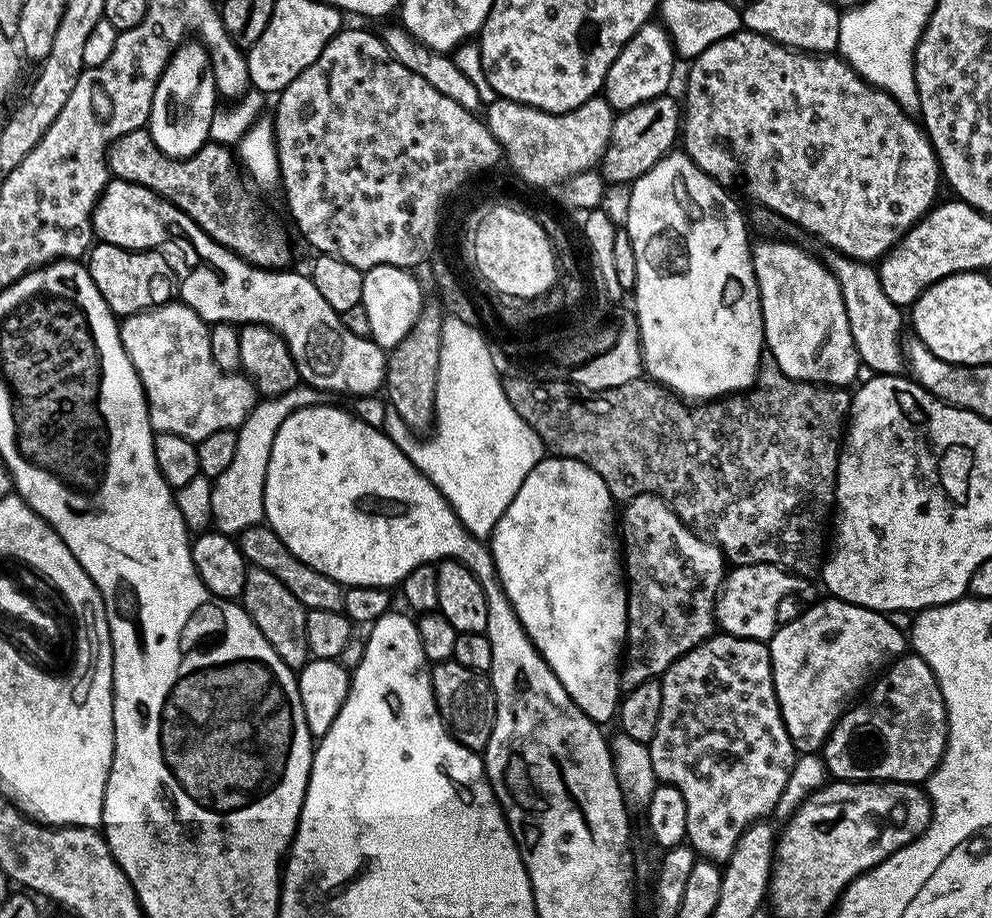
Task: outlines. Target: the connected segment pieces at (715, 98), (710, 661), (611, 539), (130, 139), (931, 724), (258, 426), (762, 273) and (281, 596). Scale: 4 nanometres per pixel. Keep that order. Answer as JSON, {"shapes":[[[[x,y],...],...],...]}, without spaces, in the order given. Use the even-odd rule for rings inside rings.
{"shapes":[[[[741,30],[730,38],[722,38],[722,42],[714,42],[701,56],[691,61],[692,73],[688,76],[688,108],[686,104],[686,120],[696,124],[709,116],[716,120],[716,152],[691,153],[692,160],[703,172],[710,174],[719,184],[733,186],[741,184],[744,192],[753,201],[753,205],[769,208],[780,215],[781,221],[797,224],[804,232],[817,236],[831,251],[841,252],[855,260],[865,262],[879,261],[900,239],[913,228],[926,213],[932,211],[937,203],[936,191],[942,188],[940,161],[928,140],[928,134],[918,123],[911,112],[902,110],[902,106],[890,94],[881,88],[873,88],[853,70],[845,60],[836,54],[816,55],[797,52],[795,48],[786,48],[783,44],[775,44],[757,32]]],[[[713,634],[707,640],[703,640],[699,646],[689,650],[685,656],[679,656],[664,671],[660,685],[662,686],[662,714],[658,714],[658,730],[654,730],[654,738],[652,743],[648,745],[650,766],[654,766],[654,774],[659,783],[669,784],[682,790],[682,798],[686,802],[687,843],[692,845],[697,857],[713,862],[726,862],[730,858],[730,854],[734,854],[734,846],[738,842],[738,838],[742,838],[748,825],[763,821],[767,817],[764,815],[775,809],[776,803],[780,801],[782,790],[786,790],[786,782],[790,778],[792,765],[795,764],[798,755],[795,746],[792,745],[792,739],[786,730],[778,706],[768,644],[763,640],[747,640],[741,636]]],[[[549,455],[541,458],[526,474],[526,482],[518,486],[518,494],[514,494],[514,502],[506,506],[502,518],[496,523],[496,529],[492,531],[490,537],[490,547],[492,557],[496,563],[496,573],[500,576],[500,585],[506,590],[526,634],[534,642],[534,646],[542,654],[542,658],[558,674],[558,682],[566,686],[566,694],[585,714],[601,726],[607,725],[607,720],[617,715],[622,699],[622,689],[620,687],[620,669],[622,667],[622,653],[626,647],[628,639],[628,589],[626,587],[626,572],[622,567],[622,548],[618,543],[618,516],[612,513],[614,501],[606,482],[590,466],[586,466],[577,460],[567,460],[564,456]]],[[[139,128],[118,138],[108,149],[106,159],[108,171],[115,179],[149,188],[163,200],[169,200],[207,236],[214,238],[223,248],[230,249],[234,255],[242,257],[248,264],[269,270],[284,270],[291,265],[288,263],[292,260],[292,244],[283,226],[270,213],[260,209],[231,147],[209,142],[190,158],[175,160],[162,154],[151,134]]],[[[905,654],[889,664],[883,675],[871,685],[867,695],[853,703],[832,727],[832,733],[822,749],[822,759],[825,769],[831,775],[833,772],[836,780],[919,785],[927,781],[932,771],[940,765],[947,747],[948,711],[936,675],[921,656]]],[[[302,382],[280,396],[257,401],[237,431],[238,449],[234,461],[213,481],[211,512],[217,531],[234,536],[264,520],[266,467],[269,466],[274,434],[290,413],[317,404],[321,398],[322,394],[316,388]]],[[[760,238],[751,245],[752,249],[752,265],[754,266],[754,274],[756,281],[760,287],[760,305],[762,306],[762,318],[764,319],[764,342],[767,351],[778,362],[778,366],[790,378],[795,380],[807,380],[809,384],[822,384],[825,386],[848,386],[851,380],[855,378],[856,371],[861,371],[862,365],[860,356],[856,352],[854,346],[854,338],[850,338],[850,322],[846,318],[846,306],[842,302],[842,290],[838,286],[838,282],[834,278],[834,274],[829,270],[823,259],[811,256],[804,248],[799,248],[796,244],[791,244],[785,238]]],[[[249,567],[242,607],[246,610],[246,614],[250,614],[254,626],[262,630],[262,638],[266,638],[270,646],[274,646],[274,654],[278,654],[278,658],[282,658],[282,662],[286,662],[288,668],[299,670],[308,664],[310,659],[306,642],[308,609],[302,606],[302,602],[298,602],[298,598],[294,598],[294,594],[290,594],[290,590],[286,590],[286,586],[282,586],[282,582],[278,582],[278,578],[274,578],[274,574],[261,568]]]]}

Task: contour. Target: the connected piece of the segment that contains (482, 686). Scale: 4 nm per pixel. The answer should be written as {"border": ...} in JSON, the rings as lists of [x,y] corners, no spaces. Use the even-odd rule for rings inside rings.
{"border":[[[453,659],[431,665],[430,671],[434,702],[444,725],[462,746],[472,749],[473,752],[483,753],[485,746],[490,742],[496,717],[496,695],[492,689],[491,679],[483,672],[466,670],[466,666],[458,666],[458,662]]]}

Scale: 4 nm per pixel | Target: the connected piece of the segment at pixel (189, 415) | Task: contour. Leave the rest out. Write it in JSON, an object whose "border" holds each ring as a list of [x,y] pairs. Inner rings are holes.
{"border":[[[183,302],[159,304],[138,314],[130,314],[119,321],[122,346],[142,382],[148,400],[148,417],[153,433],[178,434],[198,442],[204,438],[204,336],[210,325]]]}

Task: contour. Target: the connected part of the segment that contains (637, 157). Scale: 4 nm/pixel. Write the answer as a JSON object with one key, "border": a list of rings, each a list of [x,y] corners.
{"border":[[[672,94],[655,96],[652,100],[642,102],[633,108],[625,108],[612,121],[610,142],[604,151],[602,175],[609,185],[631,185],[650,166],[654,166],[669,152],[673,151],[676,135],[682,124],[682,108],[676,105]]]}

